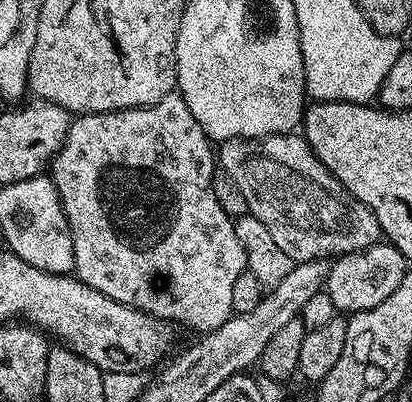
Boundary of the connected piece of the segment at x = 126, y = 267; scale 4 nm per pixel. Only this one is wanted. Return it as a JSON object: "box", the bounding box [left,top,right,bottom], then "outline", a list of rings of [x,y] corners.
{"box":[51,93,245,333],"outline":[[[171,93],[164,101],[151,104],[147,109],[130,109],[128,111],[98,111],[92,117],[77,117],[70,122],[69,132],[51,164],[51,178],[61,198],[63,213],[67,217],[67,225],[73,242],[75,261],[73,271],[76,278],[83,280],[91,289],[99,289],[99,293],[111,296],[128,307],[145,311],[154,319],[163,319],[172,324],[190,327],[196,333],[208,333],[219,329],[223,321],[231,314],[229,295],[237,291],[237,271],[244,272],[245,250],[237,245],[235,229],[230,216],[222,215],[219,201],[213,199],[213,173],[215,155],[205,151],[207,136],[198,127],[195,120],[189,117],[187,105],[182,103],[180,94]]]}

